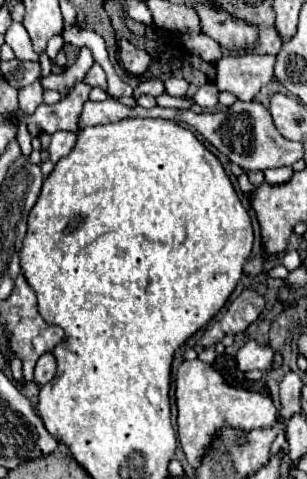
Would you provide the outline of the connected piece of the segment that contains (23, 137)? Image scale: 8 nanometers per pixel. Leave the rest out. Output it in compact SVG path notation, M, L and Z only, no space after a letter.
M20 118L20 124L18 124L18 136L16 136L16 140L18 140L18 144L20 144L20 148L22 148L24 156L28 156L28 154L32 152L32 146L30 146L32 136L30 136L28 126L26 126L26 122L24 122L22 118Z

